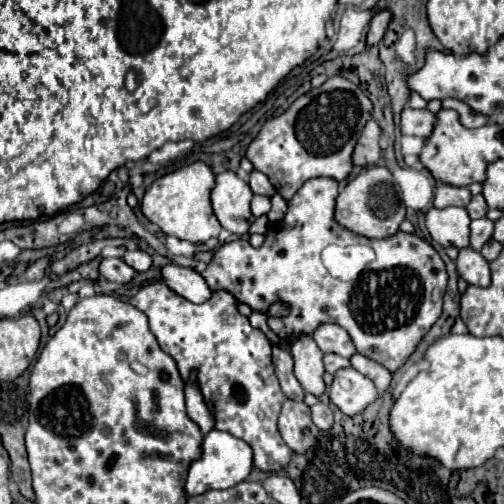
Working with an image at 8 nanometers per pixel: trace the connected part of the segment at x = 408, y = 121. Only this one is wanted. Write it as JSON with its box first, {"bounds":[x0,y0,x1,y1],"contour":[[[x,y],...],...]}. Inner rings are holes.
{"bounds":[402,106,436,138],"contour":[[[410,106],[404,108],[402,112],[402,134],[412,134],[412,136],[422,136],[428,138],[434,130],[436,124],[436,114],[432,114],[430,110],[414,110]]]}

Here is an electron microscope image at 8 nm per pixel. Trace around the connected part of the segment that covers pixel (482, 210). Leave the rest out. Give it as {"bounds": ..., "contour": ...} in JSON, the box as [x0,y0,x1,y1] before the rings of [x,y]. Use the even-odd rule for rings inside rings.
{"bounds":[466,194,488,218],"contour":[[[482,194],[472,196],[470,204],[466,206],[466,212],[468,212],[468,216],[470,216],[470,218],[484,218],[484,216],[486,216],[486,212],[488,212],[488,204],[486,204],[484,196],[482,196]]]}

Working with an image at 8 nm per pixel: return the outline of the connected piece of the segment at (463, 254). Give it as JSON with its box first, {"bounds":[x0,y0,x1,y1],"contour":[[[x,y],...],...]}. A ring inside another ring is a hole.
{"bounds":[456,248,490,286],"contour":[[[462,248],[456,260],[458,274],[464,278],[470,286],[490,286],[490,268],[488,262],[480,256],[480,252],[472,248]]]}

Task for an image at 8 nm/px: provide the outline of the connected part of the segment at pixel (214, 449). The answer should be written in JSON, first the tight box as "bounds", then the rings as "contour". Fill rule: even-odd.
{"bounds":[186,430,252,496],"contour":[[[212,430],[210,434],[206,434],[206,438],[202,442],[202,458],[192,462],[192,466],[188,470],[186,492],[190,496],[196,496],[196,494],[204,494],[208,490],[232,488],[238,482],[246,480],[250,470],[252,470],[252,448],[244,440],[234,438],[228,432]]]}

